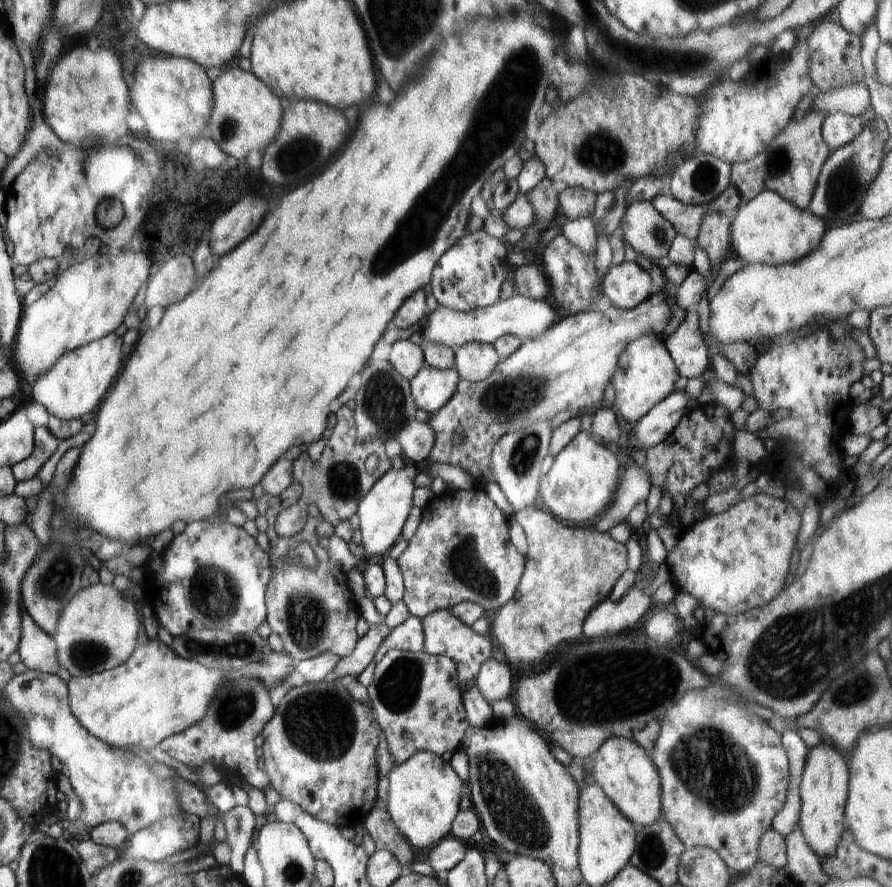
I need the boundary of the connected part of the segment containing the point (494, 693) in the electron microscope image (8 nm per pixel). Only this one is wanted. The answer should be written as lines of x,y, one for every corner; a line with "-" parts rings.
491,657
482,663
475,682
489,705
490,702
504,700
510,696
512,690
510,665

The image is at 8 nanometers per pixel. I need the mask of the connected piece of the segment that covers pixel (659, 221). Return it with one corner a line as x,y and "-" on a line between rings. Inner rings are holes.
637,198
626,208
619,233
636,253
653,259
654,263
667,256
677,235
674,227
656,212
651,201

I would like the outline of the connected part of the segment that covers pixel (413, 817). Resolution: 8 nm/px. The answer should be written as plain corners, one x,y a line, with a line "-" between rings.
416,752
404,764
392,767
387,776
386,809
410,845
428,850
451,835
452,821
460,812
460,800
466,789
449,762
433,752

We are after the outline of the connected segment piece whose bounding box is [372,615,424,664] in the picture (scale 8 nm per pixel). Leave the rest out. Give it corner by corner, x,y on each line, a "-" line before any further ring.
410,615
404,624
396,626
390,630
386,640
380,644
373,662
377,664
382,660
382,656
390,649
400,649
404,651
423,651
424,634
421,619

